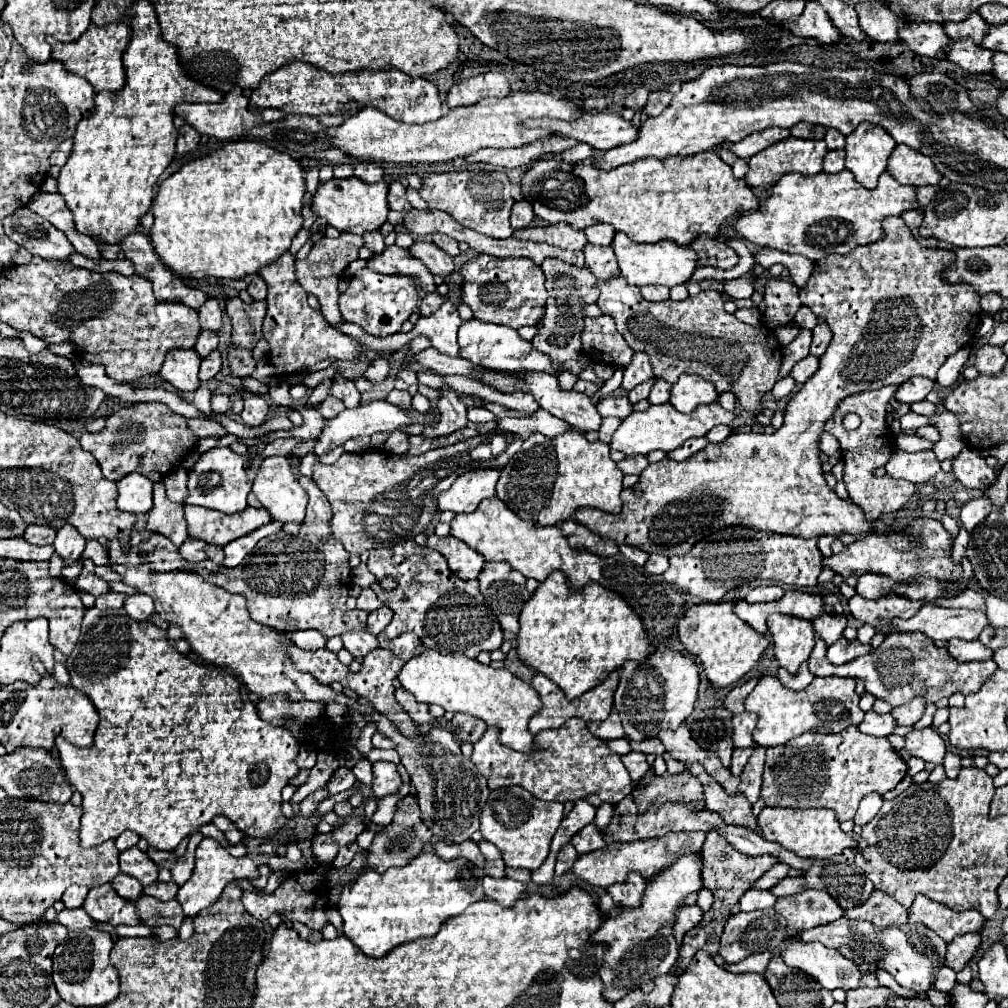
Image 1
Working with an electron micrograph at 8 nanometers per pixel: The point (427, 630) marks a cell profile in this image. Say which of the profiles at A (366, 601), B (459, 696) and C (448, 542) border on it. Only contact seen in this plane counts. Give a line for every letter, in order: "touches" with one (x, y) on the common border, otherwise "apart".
A: touches (376, 595)
B: touches (441, 654)
C: touches (448, 566)

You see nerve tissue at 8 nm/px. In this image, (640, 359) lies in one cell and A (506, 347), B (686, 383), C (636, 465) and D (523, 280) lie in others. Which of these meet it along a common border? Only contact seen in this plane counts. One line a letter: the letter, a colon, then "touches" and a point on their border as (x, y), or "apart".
A: apart
B: apart
C: apart
D: apart

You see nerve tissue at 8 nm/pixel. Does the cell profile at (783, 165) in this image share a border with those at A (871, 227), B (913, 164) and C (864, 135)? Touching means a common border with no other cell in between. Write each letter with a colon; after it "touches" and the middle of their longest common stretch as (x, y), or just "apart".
A: touches (795, 172)
B: apart
C: apart

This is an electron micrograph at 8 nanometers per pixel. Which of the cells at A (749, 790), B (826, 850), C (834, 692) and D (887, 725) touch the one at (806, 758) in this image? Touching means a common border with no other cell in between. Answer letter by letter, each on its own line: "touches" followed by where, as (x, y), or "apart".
A: touches (762, 773)
B: touches (807, 808)
C: touches (836, 732)
D: touches (869, 733)

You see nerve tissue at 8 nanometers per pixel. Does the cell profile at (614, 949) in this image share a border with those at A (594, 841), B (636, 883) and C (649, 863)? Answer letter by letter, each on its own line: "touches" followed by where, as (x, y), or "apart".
A: apart
B: touches (641, 899)
C: touches (672, 863)

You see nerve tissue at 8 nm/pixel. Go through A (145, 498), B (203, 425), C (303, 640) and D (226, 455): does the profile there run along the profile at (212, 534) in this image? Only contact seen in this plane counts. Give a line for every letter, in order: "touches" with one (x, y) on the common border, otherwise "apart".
A: apart
B: apart
C: apart
D: touches (215, 509)

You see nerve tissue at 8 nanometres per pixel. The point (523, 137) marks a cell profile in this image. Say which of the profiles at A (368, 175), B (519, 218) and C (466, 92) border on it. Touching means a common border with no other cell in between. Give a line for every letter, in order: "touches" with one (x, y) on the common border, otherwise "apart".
A: touches (370, 160)
B: apart
C: touches (478, 102)

